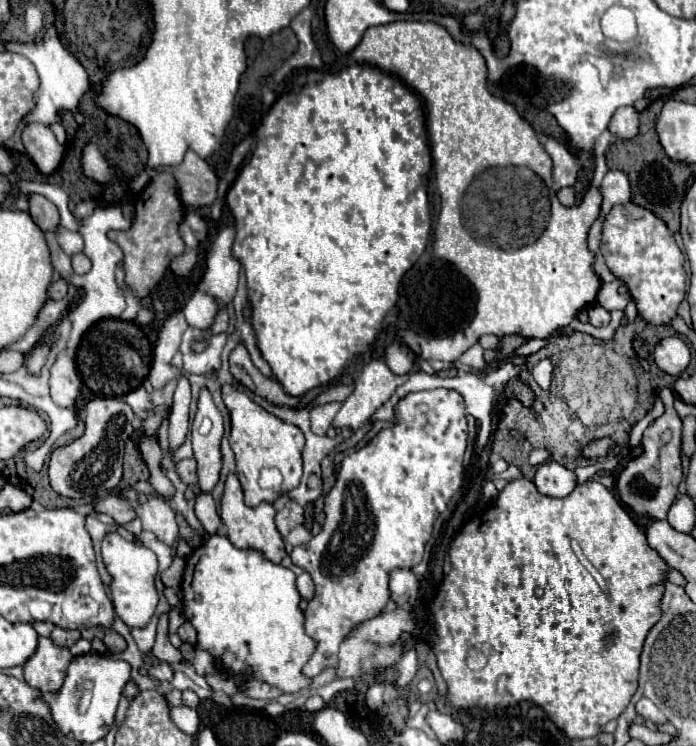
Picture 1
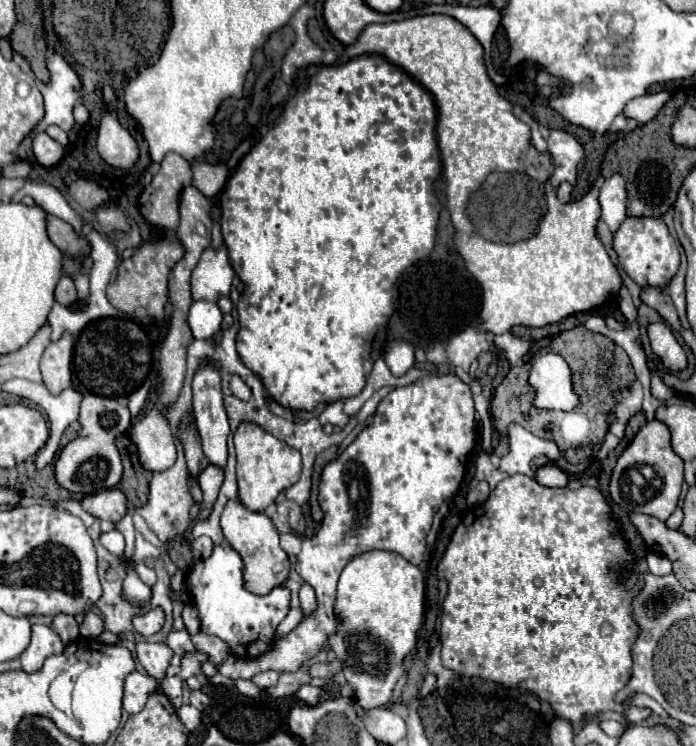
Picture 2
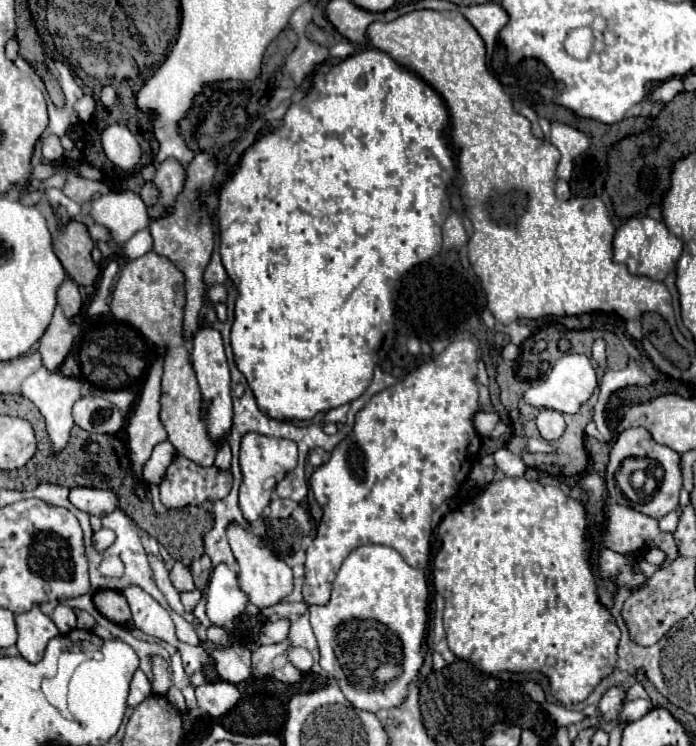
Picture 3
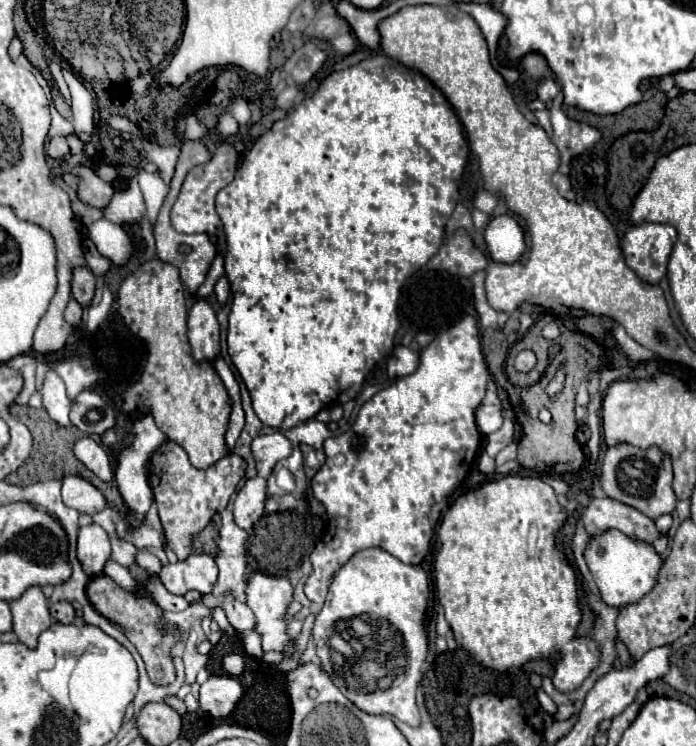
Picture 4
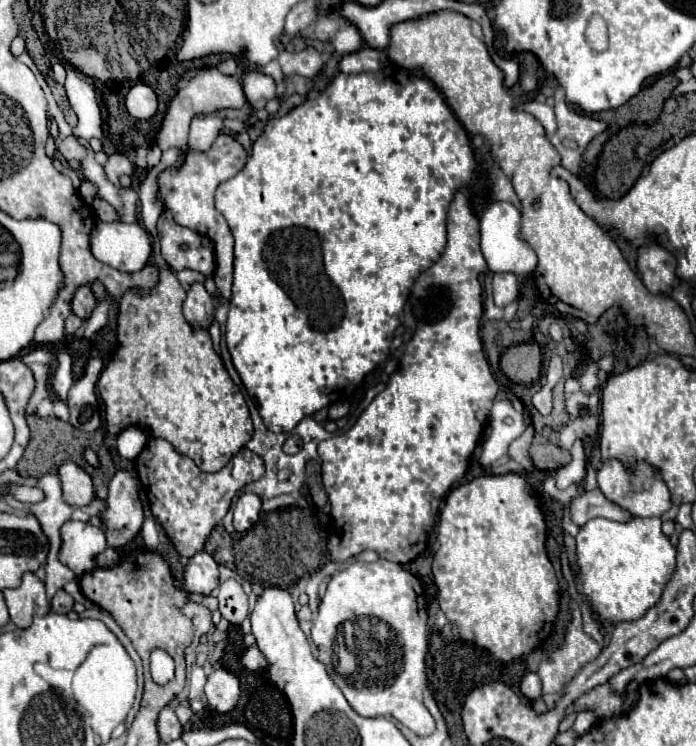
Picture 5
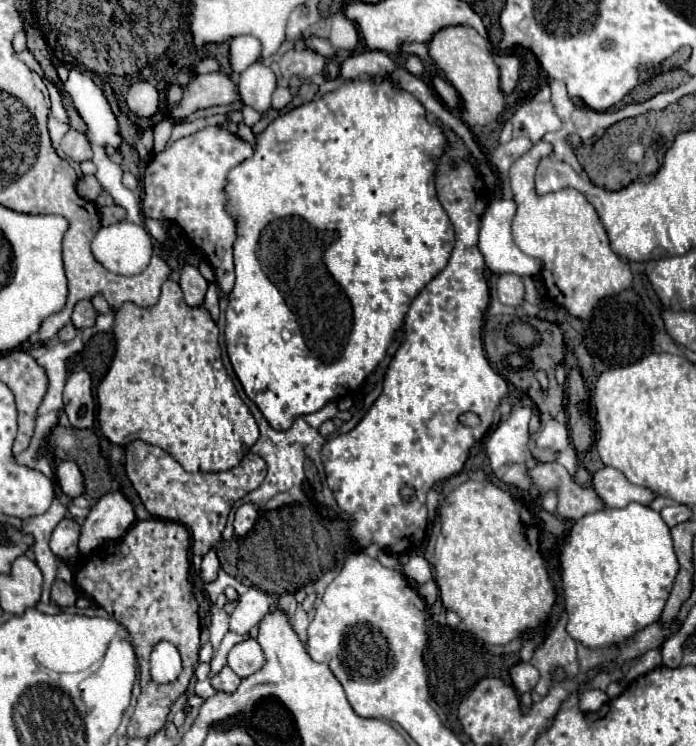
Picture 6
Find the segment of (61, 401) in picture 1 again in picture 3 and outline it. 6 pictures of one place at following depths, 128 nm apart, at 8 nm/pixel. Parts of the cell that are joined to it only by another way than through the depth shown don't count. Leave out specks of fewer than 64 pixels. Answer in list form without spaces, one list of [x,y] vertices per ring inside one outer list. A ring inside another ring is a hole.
[[[56,306],[50,326],[38,340],[38,352],[42,354],[42,362],[48,370],[56,370],[64,362],[80,331],[77,324],[71,324],[70,320],[64,318],[60,306]]]

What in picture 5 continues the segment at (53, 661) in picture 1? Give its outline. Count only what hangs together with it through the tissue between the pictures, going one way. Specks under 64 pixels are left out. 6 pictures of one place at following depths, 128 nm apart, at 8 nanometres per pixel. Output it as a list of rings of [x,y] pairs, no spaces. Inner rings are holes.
[[[26,572],[18,588],[4,588],[2,594],[10,618],[18,628],[28,628],[34,616],[44,616],[50,610],[44,584],[38,580],[34,572]]]

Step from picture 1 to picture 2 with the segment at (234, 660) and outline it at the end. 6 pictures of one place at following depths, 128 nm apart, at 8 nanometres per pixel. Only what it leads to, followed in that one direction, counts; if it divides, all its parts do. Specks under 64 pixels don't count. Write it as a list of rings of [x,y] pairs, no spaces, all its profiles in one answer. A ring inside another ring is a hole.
[[[214,546],[210,558],[200,560],[190,572],[190,596],[202,620],[202,632],[222,638],[234,656],[256,658],[272,646],[274,628],[288,614],[288,588],[274,588],[266,596],[256,596],[242,586],[242,558],[236,550]]]

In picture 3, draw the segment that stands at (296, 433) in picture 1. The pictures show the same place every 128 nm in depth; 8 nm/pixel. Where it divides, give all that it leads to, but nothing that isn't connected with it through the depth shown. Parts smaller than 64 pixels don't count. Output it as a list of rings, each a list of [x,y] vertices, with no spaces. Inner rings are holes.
[[[250,432],[242,438],[242,450],[240,450],[240,468],[242,468],[242,486],[240,486],[240,510],[248,524],[260,520],[264,508],[270,504],[272,490],[278,482],[278,476],[284,476],[288,470],[296,466],[298,448],[292,444],[292,440],[274,438],[274,436],[262,436],[256,432]]]

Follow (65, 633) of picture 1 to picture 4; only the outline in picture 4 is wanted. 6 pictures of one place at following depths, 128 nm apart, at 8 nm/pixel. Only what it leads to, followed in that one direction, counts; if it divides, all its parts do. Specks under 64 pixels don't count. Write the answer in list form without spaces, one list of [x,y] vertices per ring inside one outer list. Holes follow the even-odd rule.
[[[56,602],[50,606],[50,614],[54,620],[62,624],[70,624],[74,620],[74,608],[70,602]]]

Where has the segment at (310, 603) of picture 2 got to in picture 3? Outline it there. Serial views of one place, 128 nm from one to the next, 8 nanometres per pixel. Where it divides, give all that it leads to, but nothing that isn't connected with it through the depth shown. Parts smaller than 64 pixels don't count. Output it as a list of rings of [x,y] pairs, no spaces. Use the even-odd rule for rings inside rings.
[[[368,544],[356,548],[344,560],[336,576],[330,602],[326,606],[310,606],[310,624],[320,648],[320,666],[338,680],[340,690],[354,708],[378,712],[382,708],[396,708],[408,698],[408,686],[410,682],[419,680],[418,673],[424,662],[422,642],[428,621],[428,601],[425,572],[408,566],[394,548]]]

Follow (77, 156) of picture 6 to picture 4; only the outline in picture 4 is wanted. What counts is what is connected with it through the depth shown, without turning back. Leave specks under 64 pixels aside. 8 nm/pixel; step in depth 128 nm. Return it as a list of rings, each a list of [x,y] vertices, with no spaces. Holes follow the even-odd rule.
[[[54,136],[54,138],[50,140],[50,144],[48,144],[48,154],[50,154],[52,158],[56,158],[56,160],[66,158],[66,156],[70,154],[70,146],[68,146],[66,138],[62,138],[62,136]]]

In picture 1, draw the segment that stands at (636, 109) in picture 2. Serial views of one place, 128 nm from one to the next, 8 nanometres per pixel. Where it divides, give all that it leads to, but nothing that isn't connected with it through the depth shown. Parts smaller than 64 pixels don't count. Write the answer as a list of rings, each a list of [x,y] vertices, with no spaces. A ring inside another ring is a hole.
[[[622,106],[614,112],[608,128],[620,138],[632,138],[638,134],[638,126],[640,126],[640,112],[634,106]]]

